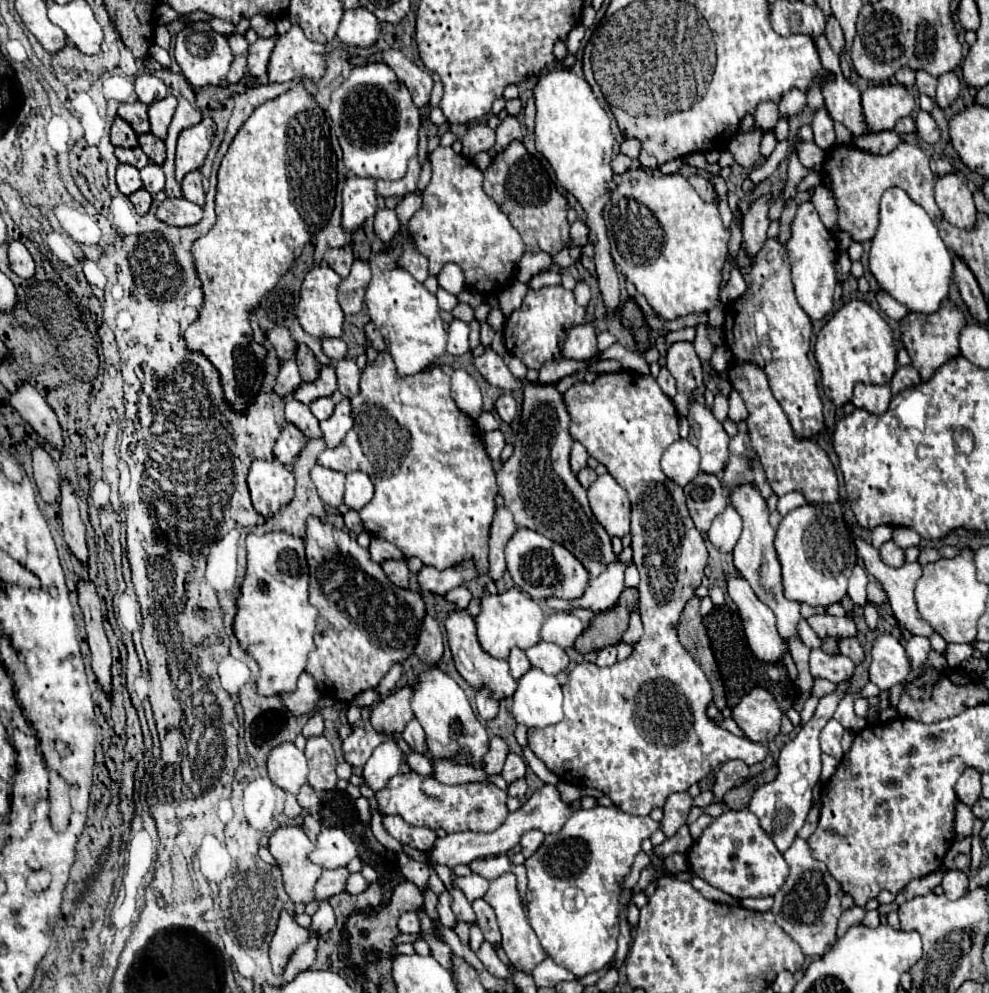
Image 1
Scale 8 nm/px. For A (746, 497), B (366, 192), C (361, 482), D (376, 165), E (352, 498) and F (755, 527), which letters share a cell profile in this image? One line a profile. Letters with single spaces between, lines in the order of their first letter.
A F
B
C E
D

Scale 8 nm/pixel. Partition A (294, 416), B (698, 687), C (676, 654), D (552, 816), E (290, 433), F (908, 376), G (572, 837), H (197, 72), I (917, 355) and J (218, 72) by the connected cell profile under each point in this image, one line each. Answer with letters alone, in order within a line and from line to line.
A
B C
D
E
F
G
H J
I

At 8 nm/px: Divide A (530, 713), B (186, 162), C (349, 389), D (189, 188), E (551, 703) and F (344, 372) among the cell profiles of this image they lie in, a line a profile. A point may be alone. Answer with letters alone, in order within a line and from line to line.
A E
B
C F
D

